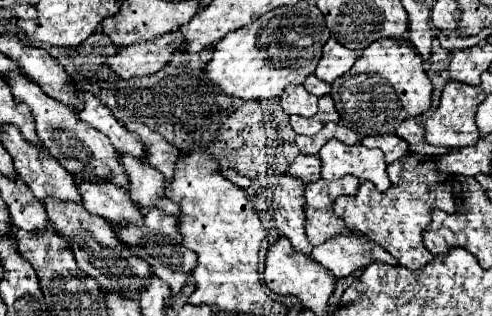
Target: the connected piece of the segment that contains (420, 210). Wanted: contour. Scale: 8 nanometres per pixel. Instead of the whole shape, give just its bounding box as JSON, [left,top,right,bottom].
[334,152,456,270]

